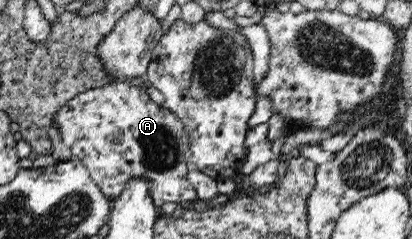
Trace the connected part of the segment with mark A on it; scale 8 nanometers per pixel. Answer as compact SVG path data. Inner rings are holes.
M115 82L113 84L104 85L100 88L93 88L84 91L83 93L77 94L72 100L69 100L64 106L61 106L61 109L58 111L55 119L61 126L60 132L63 137L63 142L73 153L74 159L79 161L82 165L85 165L85 168L89 171L94 183L111 201L119 199L119 197L121 197L121 193L127 189L127 183L137 178L145 180L150 186L150 197L157 209L160 209L163 205L169 203L174 206L185 206L198 200L196 190L191 186L187 177L192 168L192 150L189 137L185 134L185 125L172 111L170 111L170 109L167 109L160 103L154 102L143 87L128 87L125 83Z

